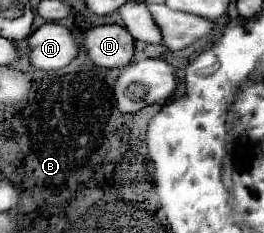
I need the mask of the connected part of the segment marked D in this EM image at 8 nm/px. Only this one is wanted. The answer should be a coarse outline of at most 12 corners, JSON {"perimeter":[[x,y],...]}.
{"perimeter":[[120,25],[84,33],[88,59],[98,67],[124,67],[134,39]]}

